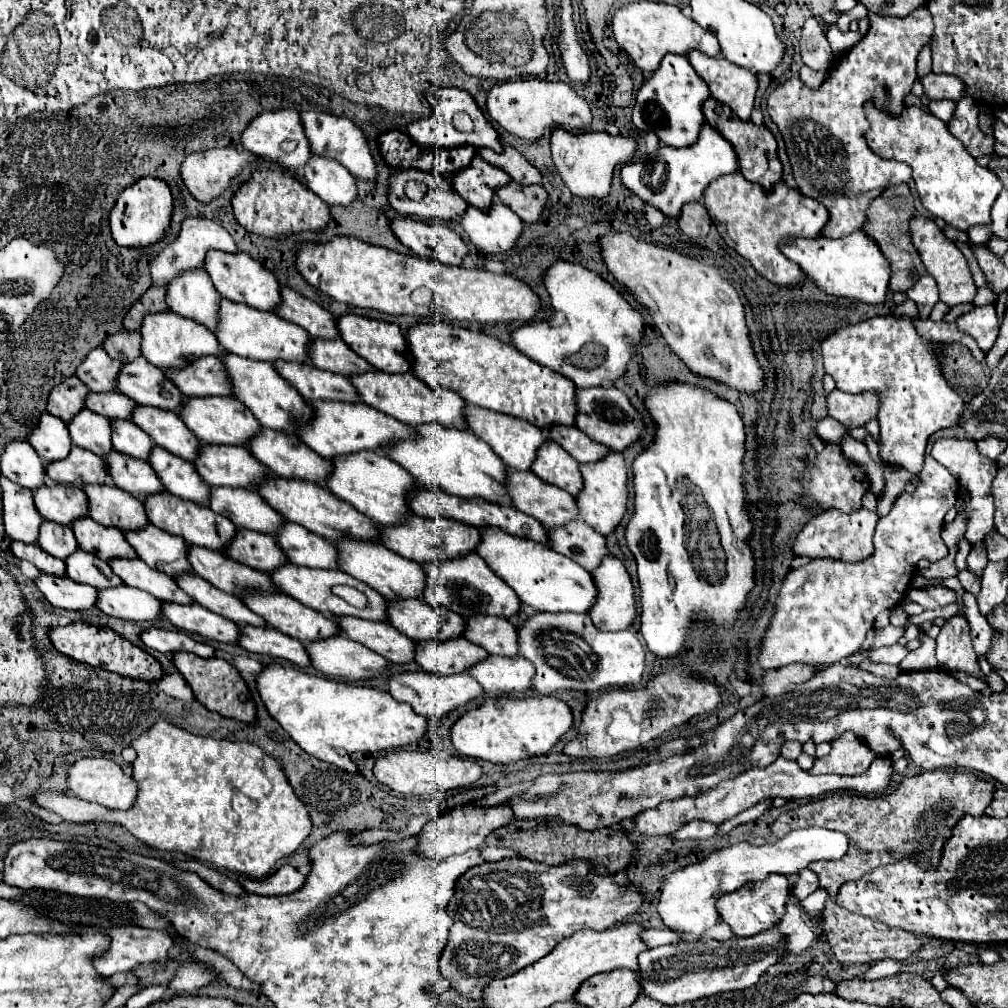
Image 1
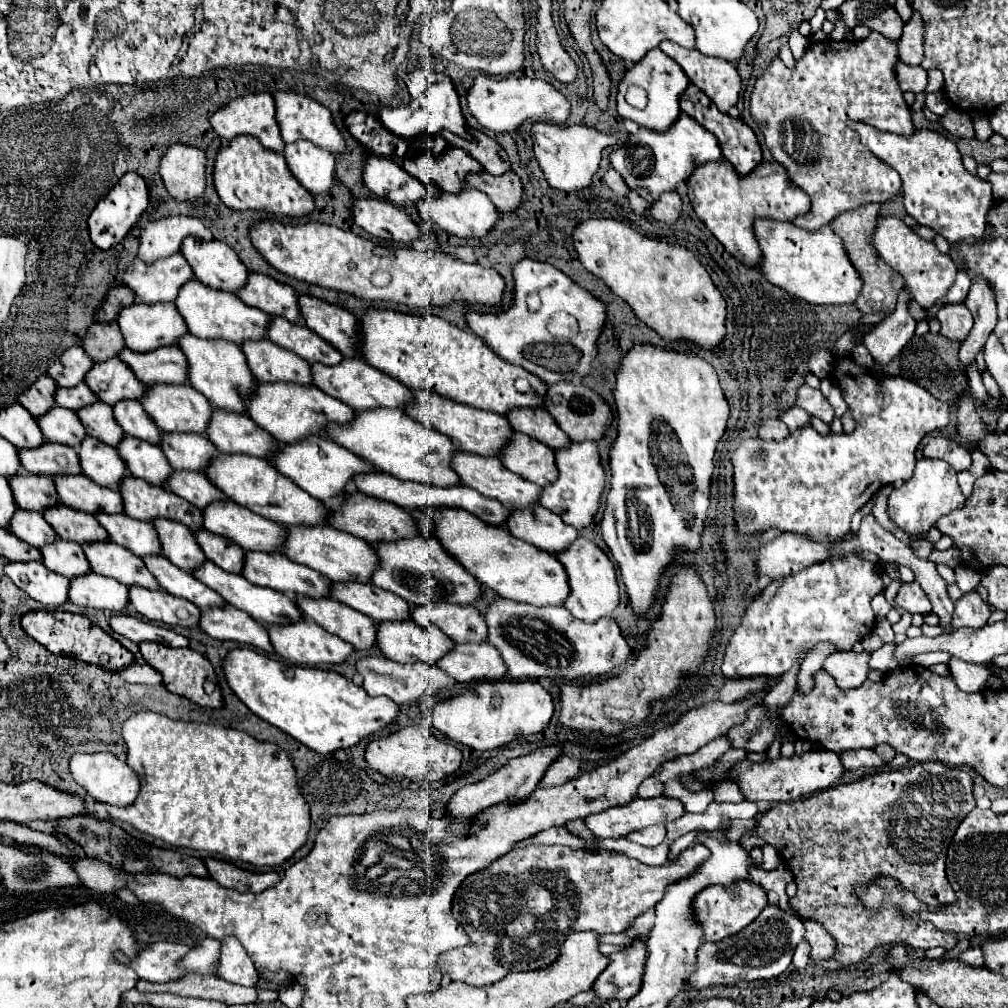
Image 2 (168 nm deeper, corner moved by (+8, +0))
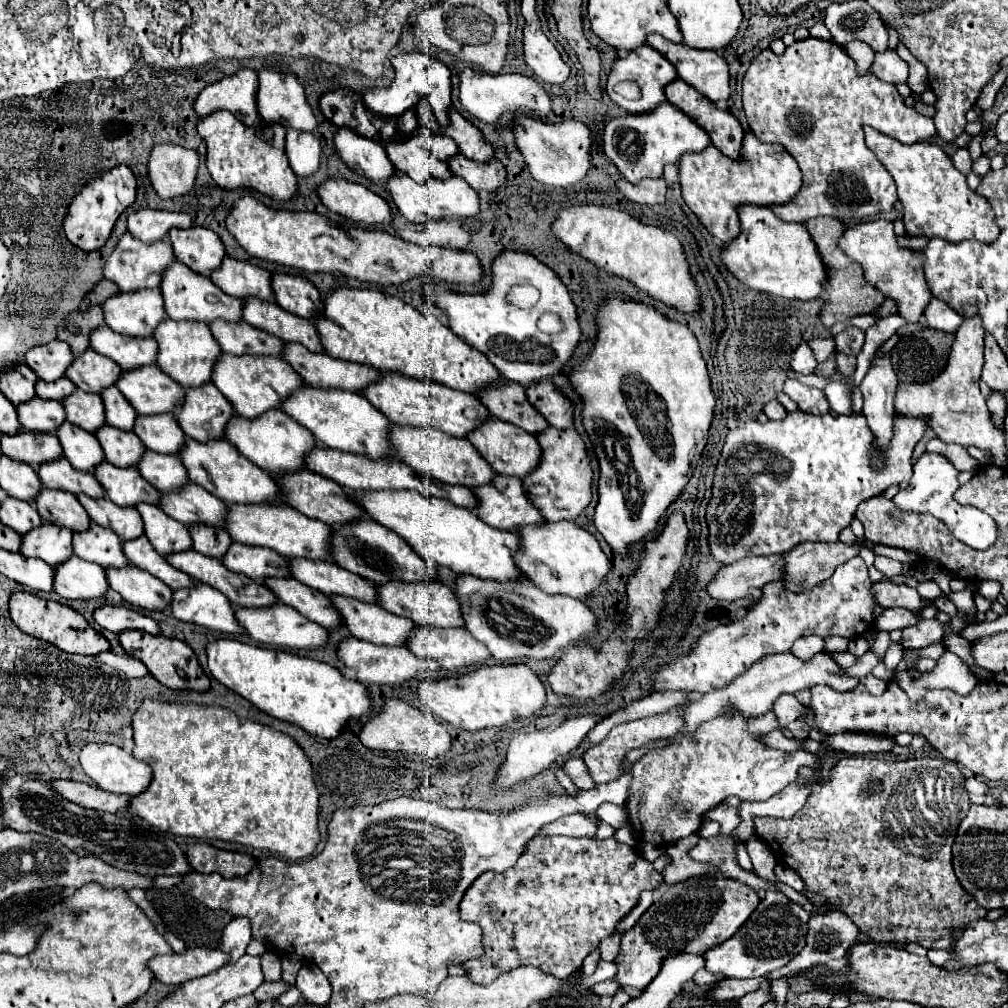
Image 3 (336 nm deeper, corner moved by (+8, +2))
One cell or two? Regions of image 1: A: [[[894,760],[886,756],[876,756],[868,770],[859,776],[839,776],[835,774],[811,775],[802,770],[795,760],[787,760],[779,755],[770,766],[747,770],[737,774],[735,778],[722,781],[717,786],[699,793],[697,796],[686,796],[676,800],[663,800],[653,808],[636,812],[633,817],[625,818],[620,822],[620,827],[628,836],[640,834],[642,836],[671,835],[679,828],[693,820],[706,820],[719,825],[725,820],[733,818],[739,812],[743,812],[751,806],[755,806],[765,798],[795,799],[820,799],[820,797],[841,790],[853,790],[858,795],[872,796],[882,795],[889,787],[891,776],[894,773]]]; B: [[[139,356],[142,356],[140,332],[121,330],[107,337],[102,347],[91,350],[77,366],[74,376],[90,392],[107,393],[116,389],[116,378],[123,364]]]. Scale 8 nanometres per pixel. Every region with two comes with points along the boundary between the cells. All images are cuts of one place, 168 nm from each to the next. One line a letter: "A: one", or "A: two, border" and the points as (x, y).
A: one
B: two, border (102, 346), (108, 355), (123, 363)

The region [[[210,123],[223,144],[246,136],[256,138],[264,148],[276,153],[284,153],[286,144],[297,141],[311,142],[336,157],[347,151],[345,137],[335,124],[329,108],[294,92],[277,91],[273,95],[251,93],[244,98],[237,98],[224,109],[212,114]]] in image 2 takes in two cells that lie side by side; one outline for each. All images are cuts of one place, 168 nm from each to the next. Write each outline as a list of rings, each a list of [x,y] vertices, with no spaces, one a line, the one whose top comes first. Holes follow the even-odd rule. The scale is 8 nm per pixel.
[[[277,91],[274,92],[273,99],[275,100],[279,129],[281,129],[281,135],[286,144],[308,141],[315,144],[315,146],[319,146],[319,149],[327,150],[336,157],[346,153],[345,137],[335,124],[329,108],[319,104],[316,100],[294,92]]]
[[[251,93],[244,98],[237,98],[224,109],[212,114],[210,123],[223,144],[230,143],[237,137],[246,136],[256,138],[256,141],[259,141],[264,148],[273,150],[273,152],[284,153],[285,151],[286,142],[283,141],[281,129],[279,129],[275,100],[272,94]]]

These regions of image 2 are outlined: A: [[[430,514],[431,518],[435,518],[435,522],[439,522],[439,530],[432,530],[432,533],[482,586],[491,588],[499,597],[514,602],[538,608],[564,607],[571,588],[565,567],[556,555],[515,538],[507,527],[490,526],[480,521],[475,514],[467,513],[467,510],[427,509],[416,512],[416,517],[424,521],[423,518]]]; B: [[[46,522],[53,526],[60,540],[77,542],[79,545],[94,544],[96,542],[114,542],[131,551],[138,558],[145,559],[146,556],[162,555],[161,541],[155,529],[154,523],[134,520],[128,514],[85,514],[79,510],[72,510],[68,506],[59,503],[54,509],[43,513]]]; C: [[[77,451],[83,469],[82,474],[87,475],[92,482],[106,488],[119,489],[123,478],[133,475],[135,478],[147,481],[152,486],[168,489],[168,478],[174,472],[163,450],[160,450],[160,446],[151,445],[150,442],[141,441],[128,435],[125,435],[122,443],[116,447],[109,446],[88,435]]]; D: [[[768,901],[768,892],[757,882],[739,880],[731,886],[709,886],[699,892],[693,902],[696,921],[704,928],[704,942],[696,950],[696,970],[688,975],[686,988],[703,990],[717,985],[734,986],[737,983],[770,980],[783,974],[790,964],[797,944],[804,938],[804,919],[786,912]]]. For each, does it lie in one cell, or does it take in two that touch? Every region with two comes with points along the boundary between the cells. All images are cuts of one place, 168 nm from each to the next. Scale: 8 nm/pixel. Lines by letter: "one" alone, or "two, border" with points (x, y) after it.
A: one
B: two, border (94, 514), (94, 517), (106, 531), (110, 540)
C: two, border (116, 447), (124, 461), (130, 474)
D: two, border (770, 903), (748, 925), (736, 933), (717, 941), (704, 941)

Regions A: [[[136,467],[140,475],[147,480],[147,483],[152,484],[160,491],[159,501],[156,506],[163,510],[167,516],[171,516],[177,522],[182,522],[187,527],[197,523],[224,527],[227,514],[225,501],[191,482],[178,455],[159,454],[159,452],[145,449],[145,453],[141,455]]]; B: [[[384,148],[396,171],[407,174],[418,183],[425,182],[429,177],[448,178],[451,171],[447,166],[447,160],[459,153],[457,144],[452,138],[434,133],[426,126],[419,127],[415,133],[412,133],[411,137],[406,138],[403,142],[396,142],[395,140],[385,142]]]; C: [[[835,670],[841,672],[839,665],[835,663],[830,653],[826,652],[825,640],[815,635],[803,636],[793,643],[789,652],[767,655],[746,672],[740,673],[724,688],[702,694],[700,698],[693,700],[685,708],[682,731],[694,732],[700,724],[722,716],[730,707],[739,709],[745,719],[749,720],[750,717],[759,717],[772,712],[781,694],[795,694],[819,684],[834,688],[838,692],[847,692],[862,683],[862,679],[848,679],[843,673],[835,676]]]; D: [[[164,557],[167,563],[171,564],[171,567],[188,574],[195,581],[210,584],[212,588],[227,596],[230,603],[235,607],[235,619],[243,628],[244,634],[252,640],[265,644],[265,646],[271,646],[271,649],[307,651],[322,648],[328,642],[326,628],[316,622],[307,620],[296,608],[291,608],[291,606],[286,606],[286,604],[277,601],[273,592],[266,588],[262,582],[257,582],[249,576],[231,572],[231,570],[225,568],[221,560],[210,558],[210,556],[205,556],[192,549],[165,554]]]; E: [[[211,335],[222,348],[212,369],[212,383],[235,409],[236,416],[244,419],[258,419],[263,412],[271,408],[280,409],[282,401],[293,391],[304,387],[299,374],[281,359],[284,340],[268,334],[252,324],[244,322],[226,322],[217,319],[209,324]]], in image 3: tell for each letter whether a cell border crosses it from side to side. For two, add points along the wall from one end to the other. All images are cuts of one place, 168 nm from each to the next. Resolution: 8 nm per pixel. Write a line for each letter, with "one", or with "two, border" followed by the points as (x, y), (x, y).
A: two, border (190, 481), (178, 489), (160, 492)
B: one
C: two, border (789, 651), (801, 660), (807, 660), (815, 653), (825, 651)
D: two, border (276, 601), (266, 606), (237, 606), (235, 608)
E: two, border (222, 352), (235, 355), (269, 354), (280, 359)

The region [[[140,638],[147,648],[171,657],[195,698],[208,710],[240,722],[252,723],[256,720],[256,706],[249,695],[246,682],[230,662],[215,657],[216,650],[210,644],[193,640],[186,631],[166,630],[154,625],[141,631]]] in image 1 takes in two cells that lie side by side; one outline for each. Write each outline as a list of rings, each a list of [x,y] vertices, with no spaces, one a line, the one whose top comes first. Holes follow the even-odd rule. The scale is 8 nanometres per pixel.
[[[153,625],[141,631],[140,638],[147,648],[170,657],[175,652],[189,652],[200,658],[215,657],[216,650],[210,644],[193,640],[186,631],[166,630]]]
[[[175,652],[171,660],[189,684],[195,698],[208,710],[240,722],[252,723],[256,720],[256,706],[249,695],[248,686],[230,662],[217,657],[200,658],[189,652]]]

